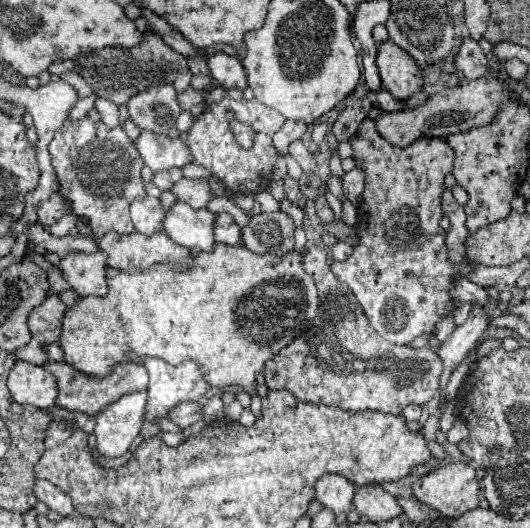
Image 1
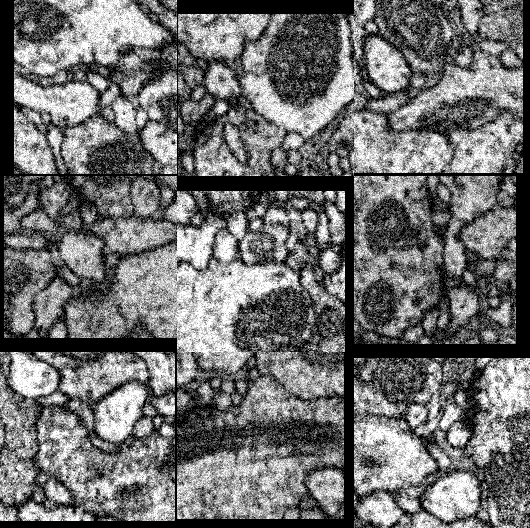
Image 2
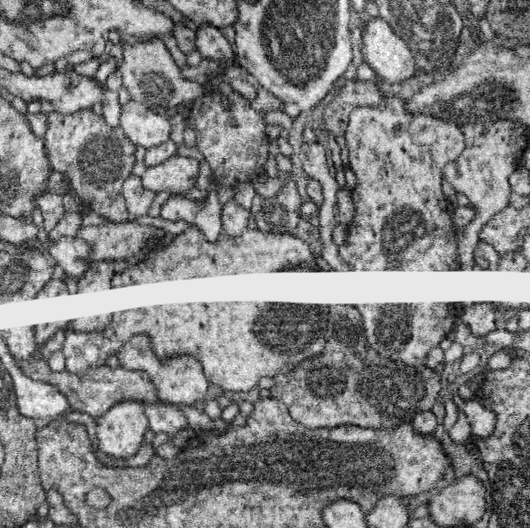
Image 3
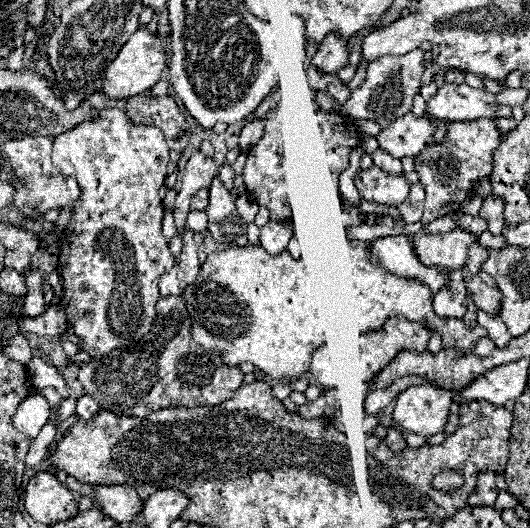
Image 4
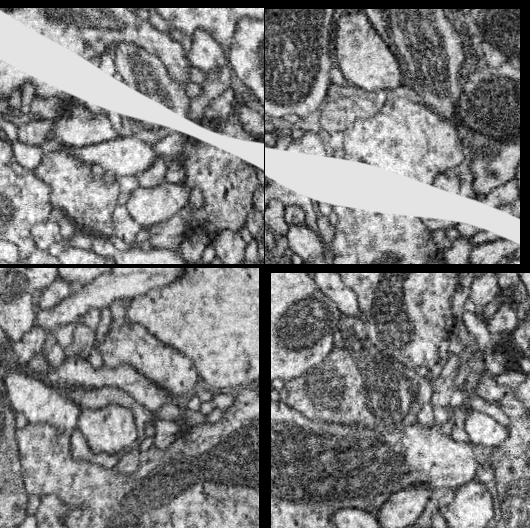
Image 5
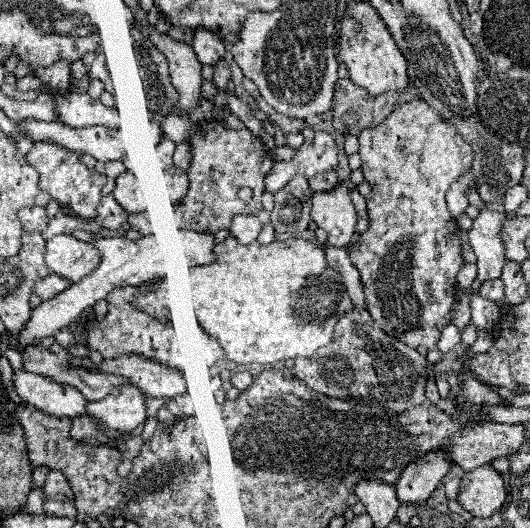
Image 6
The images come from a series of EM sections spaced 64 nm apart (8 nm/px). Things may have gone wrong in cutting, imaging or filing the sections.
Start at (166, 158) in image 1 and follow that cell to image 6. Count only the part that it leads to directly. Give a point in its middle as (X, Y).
(108, 145)

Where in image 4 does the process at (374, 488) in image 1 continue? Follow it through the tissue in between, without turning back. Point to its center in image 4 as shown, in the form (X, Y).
(120, 504)

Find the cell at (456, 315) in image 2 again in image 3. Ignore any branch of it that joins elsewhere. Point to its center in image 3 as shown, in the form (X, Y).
(481, 317)

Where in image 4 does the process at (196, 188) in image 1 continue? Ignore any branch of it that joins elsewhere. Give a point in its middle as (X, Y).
(374, 185)

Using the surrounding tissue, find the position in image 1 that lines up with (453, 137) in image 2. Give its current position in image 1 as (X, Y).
(461, 140)

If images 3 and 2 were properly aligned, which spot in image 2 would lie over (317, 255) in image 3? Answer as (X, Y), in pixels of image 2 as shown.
(309, 282)

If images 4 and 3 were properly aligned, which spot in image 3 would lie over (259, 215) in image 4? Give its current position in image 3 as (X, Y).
(248, 194)

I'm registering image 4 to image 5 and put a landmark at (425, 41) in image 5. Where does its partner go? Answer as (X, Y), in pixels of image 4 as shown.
(81, 49)

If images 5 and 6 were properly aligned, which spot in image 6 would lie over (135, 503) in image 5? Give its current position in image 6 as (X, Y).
(139, 487)

